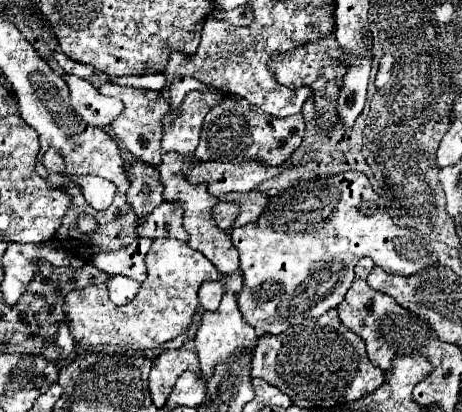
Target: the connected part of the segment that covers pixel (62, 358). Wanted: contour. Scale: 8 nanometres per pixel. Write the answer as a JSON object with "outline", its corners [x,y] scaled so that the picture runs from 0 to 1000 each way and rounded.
{"outline":[[[136,784],[136,789],[128,789],[128,818],[123,818],[123,828],[119,828],[119,837],[128,842],[128,867],[115,876],[123,891],[132,891],[145,871],[149,871],[149,862],[158,857],[158,818],[154,818],[154,808],[149,808],[149,794],[145,794],[145,784]]]}

